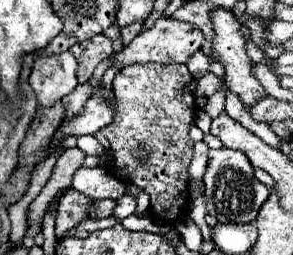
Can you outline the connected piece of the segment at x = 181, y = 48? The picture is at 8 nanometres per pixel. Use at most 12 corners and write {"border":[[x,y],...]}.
{"border":[[161,18],[125,46],[115,66],[187,64],[203,46],[195,24]]}

